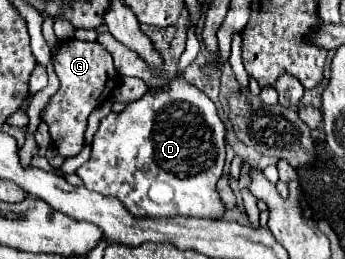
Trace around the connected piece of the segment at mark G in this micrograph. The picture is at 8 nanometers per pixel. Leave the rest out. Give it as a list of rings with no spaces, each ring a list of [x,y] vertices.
[[[66,40],[56,50],[54,70],[60,78],[60,90],[50,98],[44,122],[48,124],[50,136],[58,148],[62,158],[76,156],[84,148],[84,132],[88,126],[90,112],[110,98],[110,88],[114,78],[118,78],[116,68],[112,64],[112,54],[100,46],[98,42],[82,42],[82,40]]]

